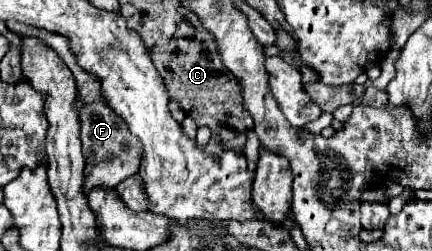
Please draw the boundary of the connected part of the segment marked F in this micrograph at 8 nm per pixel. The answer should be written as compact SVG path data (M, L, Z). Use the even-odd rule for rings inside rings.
M102 102L86 104L84 110L80 112L82 120L82 152L86 158L86 168L84 168L84 184L82 192L88 194L94 188L116 188L116 184L132 174L138 172L140 168L140 144L136 138L130 136L130 130L126 122L108 106Z

